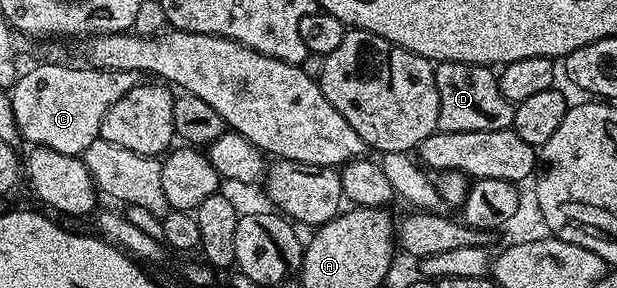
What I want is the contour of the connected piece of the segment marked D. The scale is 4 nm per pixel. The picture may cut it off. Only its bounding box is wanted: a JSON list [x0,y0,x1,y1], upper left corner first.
[435,62,515,132]

